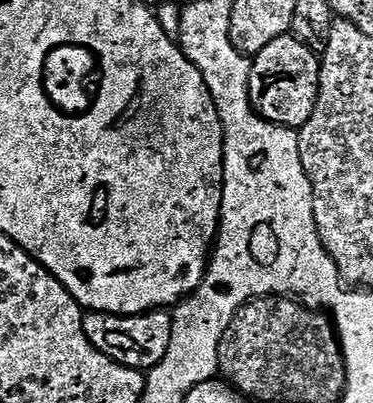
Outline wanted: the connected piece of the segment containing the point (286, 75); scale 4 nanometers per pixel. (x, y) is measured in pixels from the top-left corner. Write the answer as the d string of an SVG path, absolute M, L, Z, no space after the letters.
M292 33L275 37L258 55L252 56L249 68L249 100L253 110L268 123L300 129L309 120L319 97L321 60L312 46Z

